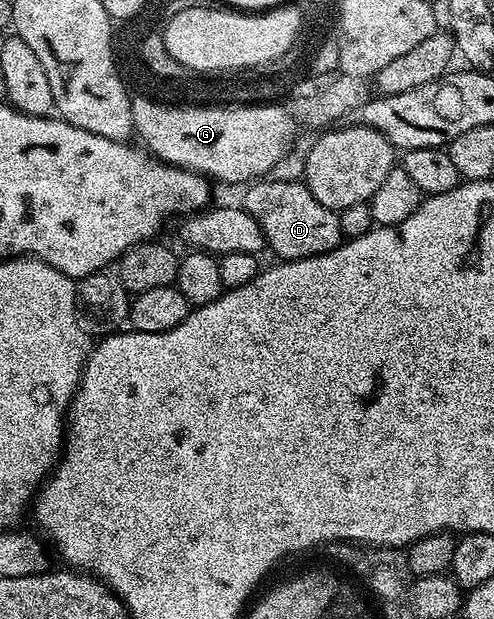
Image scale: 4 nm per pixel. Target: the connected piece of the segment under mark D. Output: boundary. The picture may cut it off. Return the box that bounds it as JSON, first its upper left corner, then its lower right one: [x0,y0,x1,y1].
[242,180,345,260]

